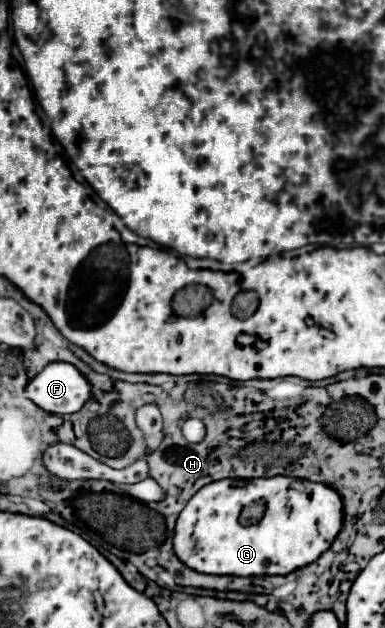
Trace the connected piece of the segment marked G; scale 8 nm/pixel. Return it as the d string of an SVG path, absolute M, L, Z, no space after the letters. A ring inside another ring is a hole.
M268 477L250 479L244 485L236 485L232 479L222 479L202 487L182 509L176 531L174 531L174 551L178 559L206 575L238 575L238 577L258 577L258 575L288 575L312 561L316 561L336 539L342 529L342 499L340 495L324 483L312 483L294 477ZM264 501L264 517L252 525L242 525L238 521L242 509L250 503Z

